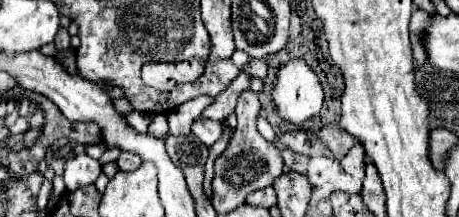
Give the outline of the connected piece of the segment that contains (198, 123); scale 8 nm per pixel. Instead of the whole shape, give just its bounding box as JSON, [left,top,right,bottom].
[192,118,222,146]

